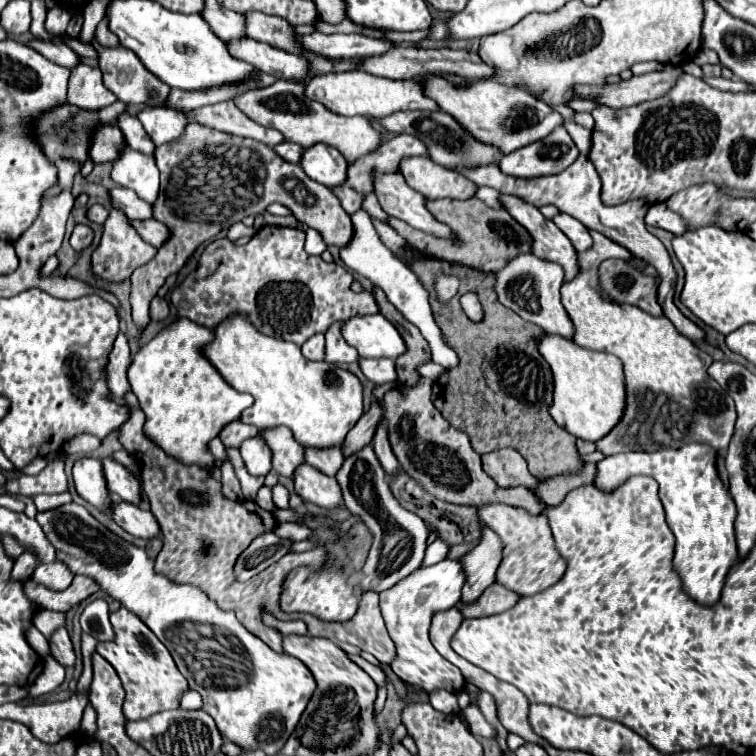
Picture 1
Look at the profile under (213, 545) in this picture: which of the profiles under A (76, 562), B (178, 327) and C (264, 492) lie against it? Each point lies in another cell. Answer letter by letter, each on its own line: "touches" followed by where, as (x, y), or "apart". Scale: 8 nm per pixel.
A: touches (217, 606)
B: touches (165, 451)
C: touches (262, 508)

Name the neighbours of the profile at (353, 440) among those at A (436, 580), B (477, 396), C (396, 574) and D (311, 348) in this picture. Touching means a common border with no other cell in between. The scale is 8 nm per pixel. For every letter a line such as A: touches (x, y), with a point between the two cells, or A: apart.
A: apart
B: apart
C: touches (358, 450)
D: apart

